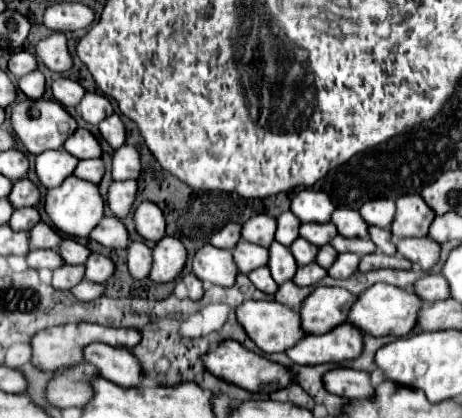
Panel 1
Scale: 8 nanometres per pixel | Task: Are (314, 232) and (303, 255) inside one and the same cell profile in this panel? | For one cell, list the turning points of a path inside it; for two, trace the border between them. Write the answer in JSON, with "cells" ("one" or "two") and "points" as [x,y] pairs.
{"cells":"two","points":[[299,236],[306,239],[306,241],[313,243],[314,245],[316,245],[316,247],[319,248]]}

